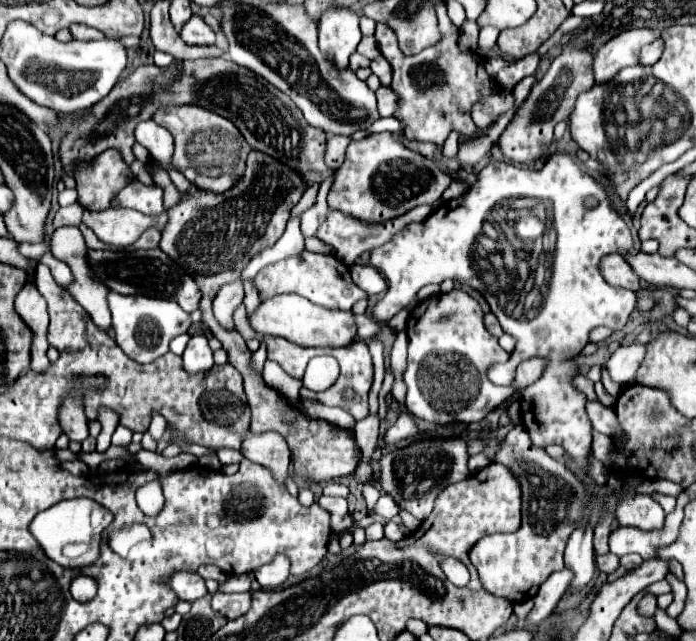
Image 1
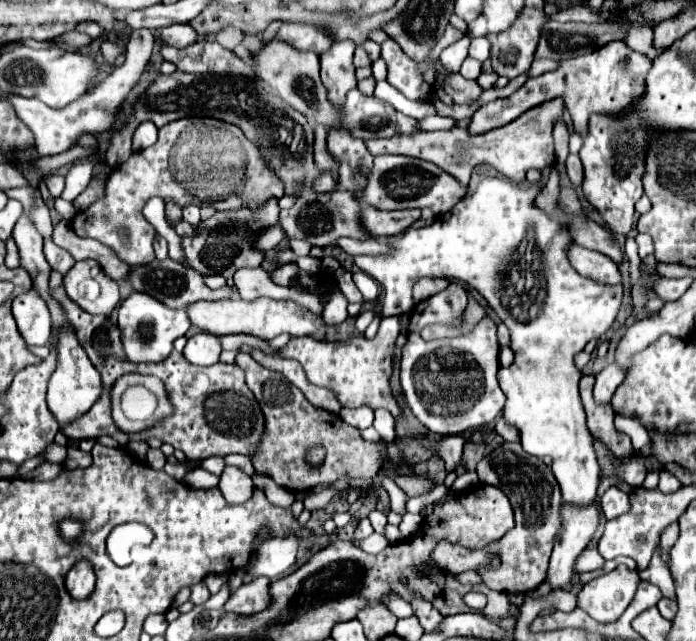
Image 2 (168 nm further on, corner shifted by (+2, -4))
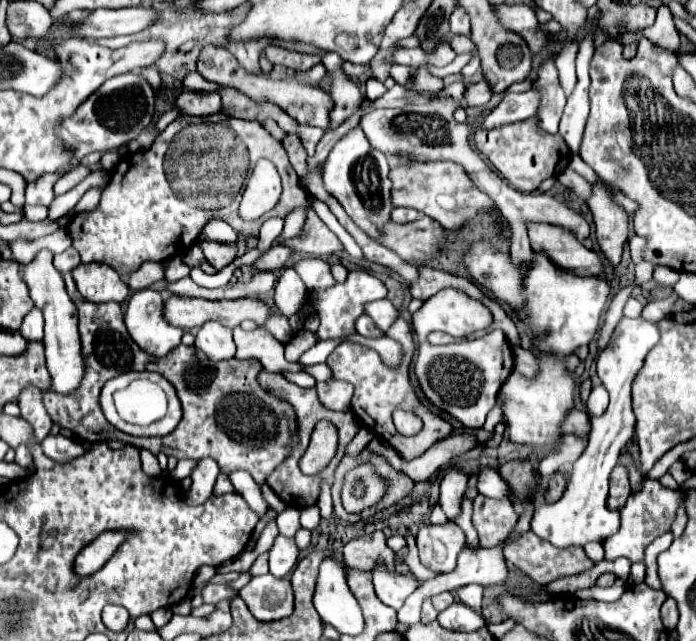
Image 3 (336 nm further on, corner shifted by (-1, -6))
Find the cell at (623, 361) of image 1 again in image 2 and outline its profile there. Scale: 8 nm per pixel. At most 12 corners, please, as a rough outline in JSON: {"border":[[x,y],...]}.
{"border":[[607,365],[595,375],[593,399],[599,405],[611,401],[623,373]]}

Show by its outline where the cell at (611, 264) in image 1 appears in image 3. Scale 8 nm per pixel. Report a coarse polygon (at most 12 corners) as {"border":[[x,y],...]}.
{"border":[[528,223],[532,249],[580,277],[604,273],[570,231]]}

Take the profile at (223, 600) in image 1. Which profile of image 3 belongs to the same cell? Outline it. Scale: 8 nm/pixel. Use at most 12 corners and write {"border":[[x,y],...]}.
{"border":[[270,573],[238,593],[258,621],[288,617],[292,585]]}

